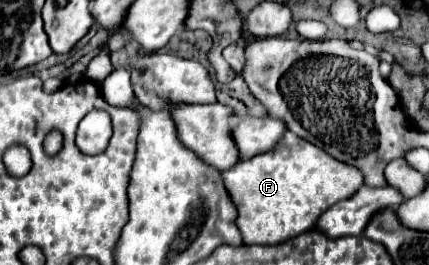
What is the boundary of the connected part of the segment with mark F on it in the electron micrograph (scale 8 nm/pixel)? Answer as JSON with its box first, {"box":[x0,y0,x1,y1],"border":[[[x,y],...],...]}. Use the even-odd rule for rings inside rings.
{"box":[220,131,362,245],"border":[[[286,131],[282,139],[270,151],[250,157],[246,161],[238,161],[230,169],[220,171],[220,177],[238,211],[236,225],[246,245],[278,245],[278,243],[284,243],[286,239],[300,235],[314,227],[322,211],[354,195],[358,187],[362,187],[362,173],[358,169],[346,163],[338,163],[336,159],[330,159],[322,149],[314,147],[312,143],[306,143],[304,139],[298,139],[290,131]]]}

